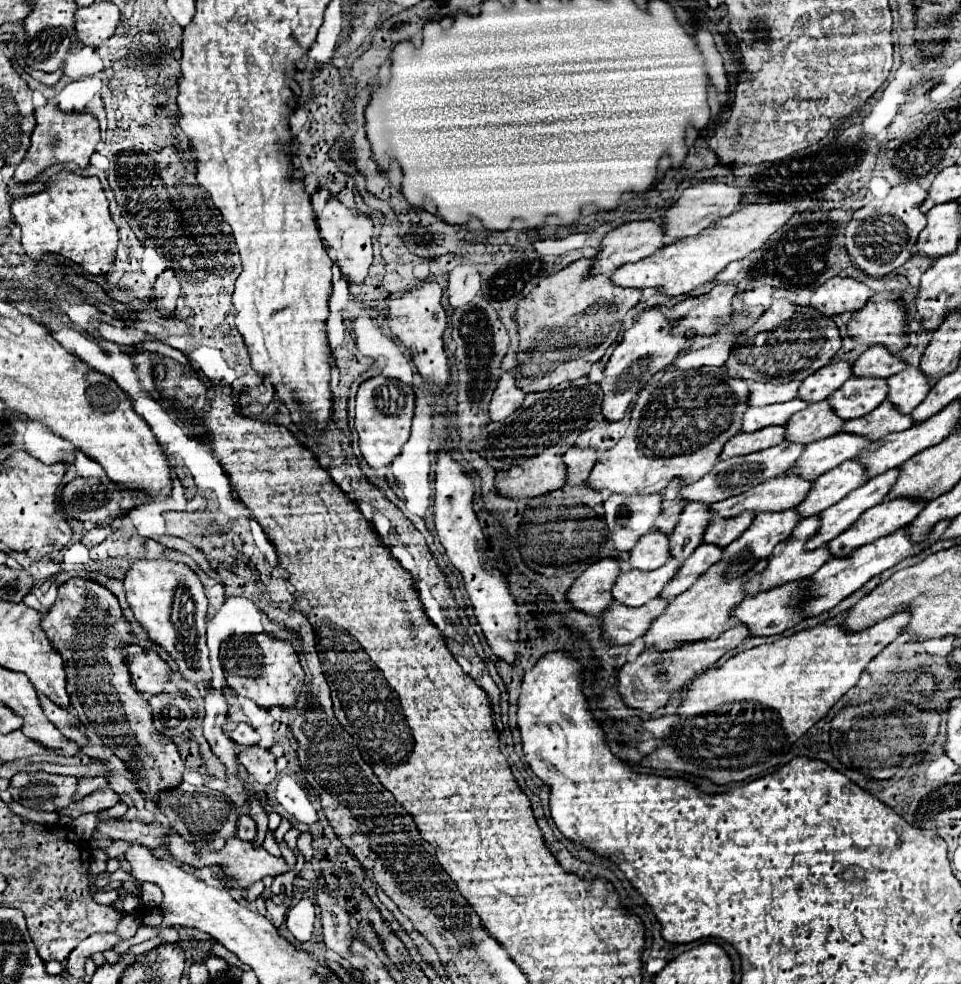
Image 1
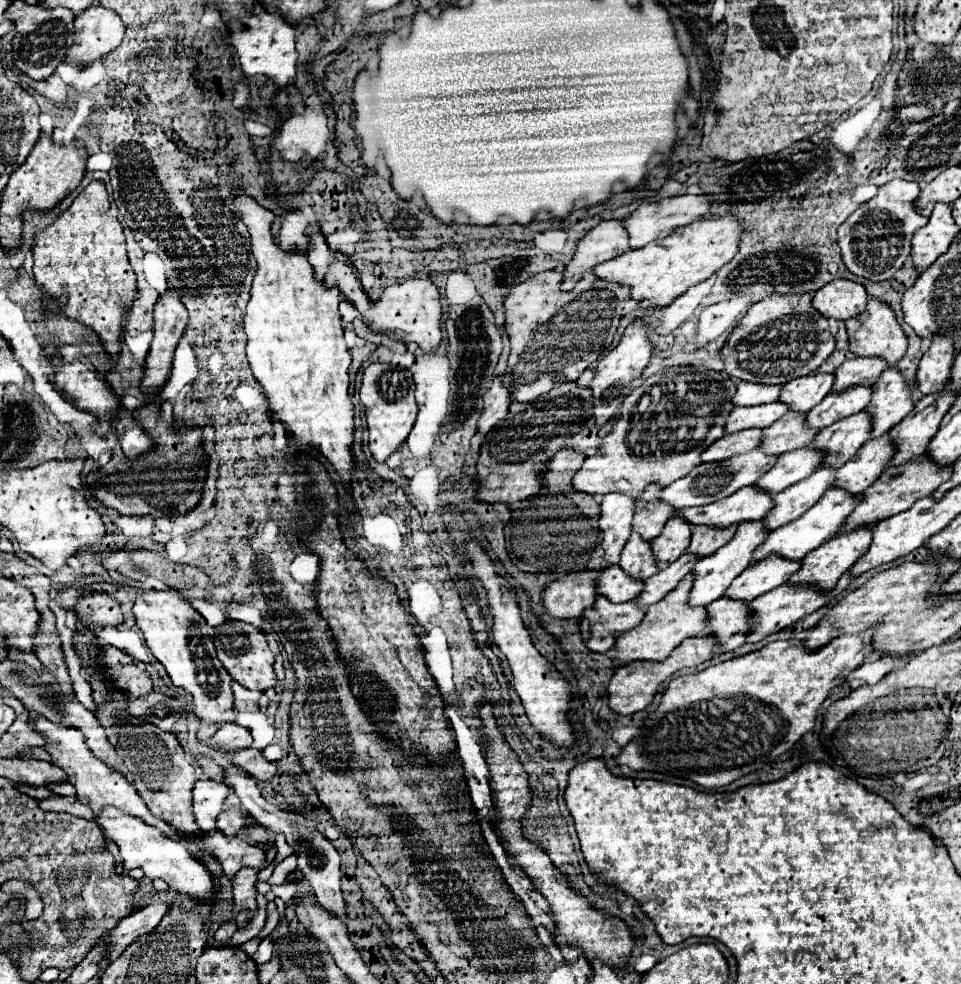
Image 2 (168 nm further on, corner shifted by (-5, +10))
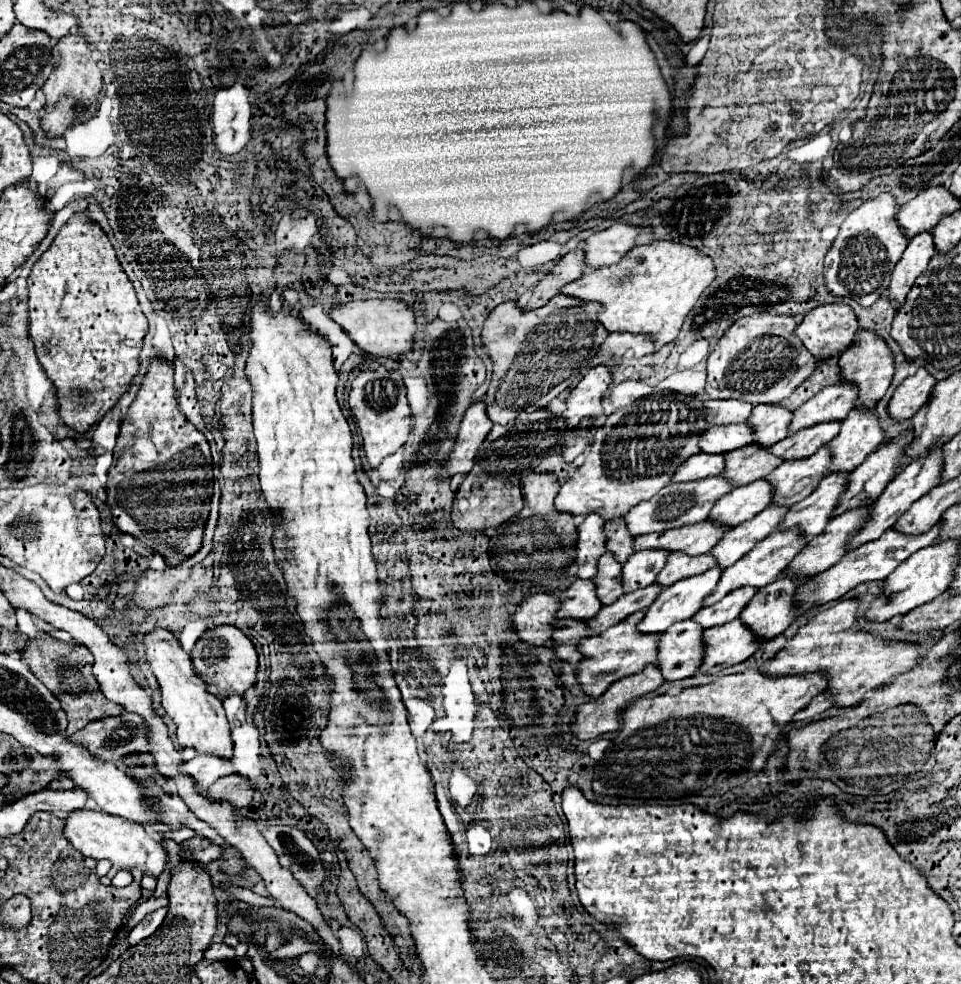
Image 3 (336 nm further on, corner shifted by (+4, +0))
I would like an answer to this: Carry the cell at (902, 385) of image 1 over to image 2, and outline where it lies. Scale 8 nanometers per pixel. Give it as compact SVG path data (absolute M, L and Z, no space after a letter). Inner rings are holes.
M886 369L880 375L880 379L872 387L872 399L864 407L864 411L870 413L870 417L872 417L872 437L882 437L886 431L890 431L894 425L898 425L906 417L906 413L910 413L910 409L914 409L914 401L912 401L914 391L916 391L916 387L906 385L906 381L898 369Z

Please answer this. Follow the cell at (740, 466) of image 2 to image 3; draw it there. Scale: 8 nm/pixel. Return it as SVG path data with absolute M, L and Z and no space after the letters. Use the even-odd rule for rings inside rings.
M721 475L697 479L693 483L669 483L653 499L641 501L639 505L635 505L625 515L625 521L627 521L631 535L635 535L635 537L643 535L643 533L653 533L653 531L661 533L661 531L667 531L673 527L699 523L699 521L707 519L709 511L713 509L713 503L717 503L717 499L721 499L721 495L727 495L733 489L735 489L735 483L729 483L729 479L725 479Z

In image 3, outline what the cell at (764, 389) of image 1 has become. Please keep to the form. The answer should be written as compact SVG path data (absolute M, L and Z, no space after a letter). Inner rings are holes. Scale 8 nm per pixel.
M709 399L705 401L707 421L711 425L727 425L727 423L743 423L749 419L753 405L741 403L735 399Z

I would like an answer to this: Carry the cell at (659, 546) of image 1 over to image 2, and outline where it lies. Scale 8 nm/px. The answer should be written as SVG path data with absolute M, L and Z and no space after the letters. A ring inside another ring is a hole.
M632 533L630 539L626 541L618 565L624 569L626 575L630 575L632 579L640 579L640 581L660 571L654 565L654 559L650 557L650 543L642 541L638 533Z

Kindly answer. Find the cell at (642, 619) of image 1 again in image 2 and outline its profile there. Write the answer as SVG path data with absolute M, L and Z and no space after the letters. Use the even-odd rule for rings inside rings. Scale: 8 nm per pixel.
M596 597L594 605L588 607L580 617L580 633L590 651L606 653L612 649L614 637L624 633L624 629L638 625L642 617L644 611L636 605L636 601L614 605L606 601L606 597Z

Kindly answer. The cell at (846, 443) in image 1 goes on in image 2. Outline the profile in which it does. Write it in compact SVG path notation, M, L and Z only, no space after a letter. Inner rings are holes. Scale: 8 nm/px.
M808 447L784 453L782 457L776 459L774 467L754 483L754 487L776 495L786 487L806 479L810 473L814 473L820 467L820 463L822 463L822 453Z

